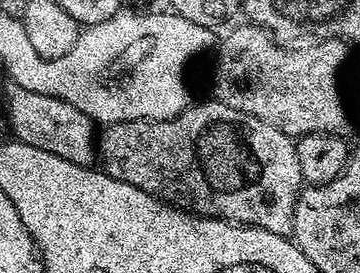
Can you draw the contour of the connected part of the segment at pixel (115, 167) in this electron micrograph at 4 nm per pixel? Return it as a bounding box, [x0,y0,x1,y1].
[96,99,304,237]

